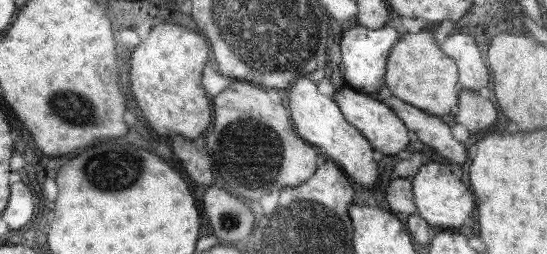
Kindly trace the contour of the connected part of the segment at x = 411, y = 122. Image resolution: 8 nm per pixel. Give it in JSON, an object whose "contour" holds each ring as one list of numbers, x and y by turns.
{"contour":[[393,95,387,98,377,96,377,98,387,103,387,106,391,107,399,118,403,117,403,123,407,124,411,131,415,131,420,141,433,147,447,161,457,163,459,166,467,159,465,146,453,139,451,127,443,123,441,118,436,117,433,113,424,112,413,104,405,103]]}

